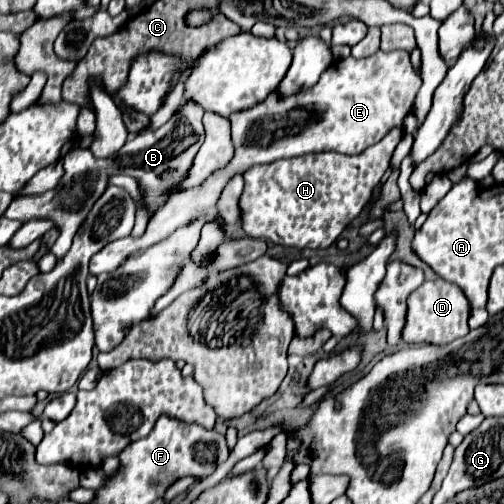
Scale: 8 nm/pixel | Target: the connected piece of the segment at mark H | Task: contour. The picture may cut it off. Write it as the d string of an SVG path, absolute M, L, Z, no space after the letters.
M392 127L380 143L362 151L362 155L340 155L340 153L310 153L292 159L278 159L266 165L254 165L244 173L244 191L240 195L240 225L248 237L270 239L280 247L292 249L326 249L338 235L362 213L370 201L372 189L380 183L384 171L390 167L390 157L402 139L402 127Z

